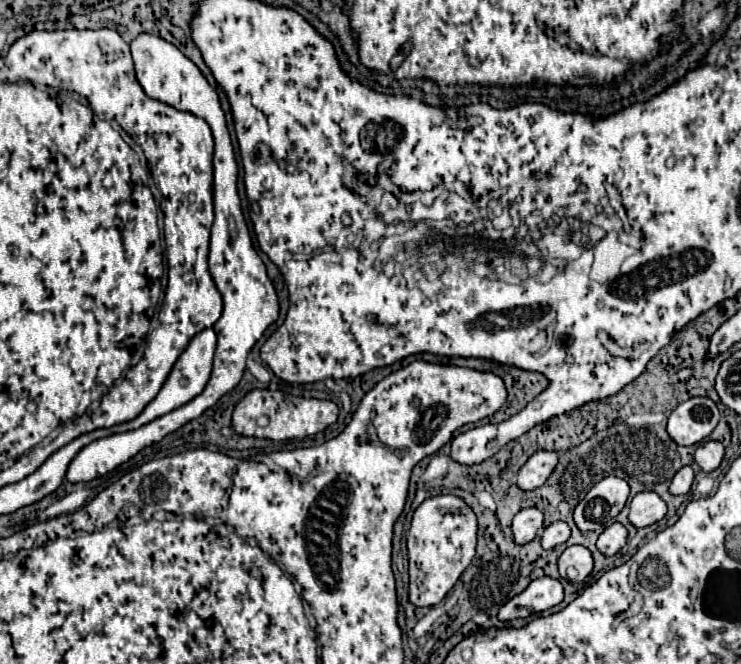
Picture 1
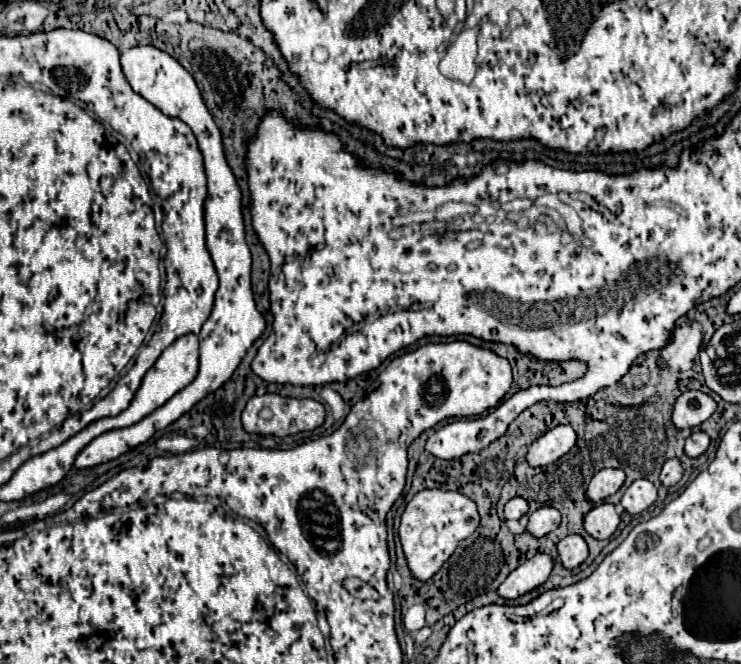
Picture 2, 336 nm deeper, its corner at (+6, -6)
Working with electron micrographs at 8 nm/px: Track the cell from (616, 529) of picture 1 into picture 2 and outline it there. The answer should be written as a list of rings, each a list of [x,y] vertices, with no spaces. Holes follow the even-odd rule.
[[[602,503],[590,509],[584,515],[584,529],[594,537],[594,539],[608,539],[620,523],[620,515],[616,513],[612,503]]]

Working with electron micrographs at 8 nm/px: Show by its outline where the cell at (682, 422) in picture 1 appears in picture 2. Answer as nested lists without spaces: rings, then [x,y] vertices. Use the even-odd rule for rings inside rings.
[[[686,391],[674,403],[672,421],[678,429],[686,429],[686,427],[692,429],[704,423],[716,411],[716,407],[718,405],[710,395],[702,391]]]

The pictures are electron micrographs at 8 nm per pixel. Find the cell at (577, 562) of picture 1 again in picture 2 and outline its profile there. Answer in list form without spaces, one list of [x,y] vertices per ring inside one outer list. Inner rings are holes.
[[[566,535],[558,543],[558,555],[566,569],[574,569],[588,557],[588,545],[580,535]]]

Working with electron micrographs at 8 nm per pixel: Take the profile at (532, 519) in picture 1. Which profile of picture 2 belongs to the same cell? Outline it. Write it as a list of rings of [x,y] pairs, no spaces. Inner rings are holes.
[[[512,497],[506,505],[504,505],[504,517],[518,521],[524,513],[528,513],[528,503],[524,497]]]

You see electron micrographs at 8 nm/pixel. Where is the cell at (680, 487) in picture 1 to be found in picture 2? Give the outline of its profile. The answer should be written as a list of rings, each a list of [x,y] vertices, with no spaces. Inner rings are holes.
[[[668,459],[666,463],[664,463],[664,467],[662,467],[662,471],[660,471],[660,481],[662,481],[662,485],[666,485],[666,487],[672,487],[672,485],[676,485],[680,479],[682,479],[682,465],[680,465],[680,461],[678,459]]]

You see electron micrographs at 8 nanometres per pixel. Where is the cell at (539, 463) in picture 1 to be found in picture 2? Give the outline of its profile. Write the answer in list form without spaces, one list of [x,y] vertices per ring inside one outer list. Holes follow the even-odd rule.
[[[556,425],[538,437],[528,449],[528,463],[532,467],[544,467],[566,455],[576,443],[576,431],[572,425]]]

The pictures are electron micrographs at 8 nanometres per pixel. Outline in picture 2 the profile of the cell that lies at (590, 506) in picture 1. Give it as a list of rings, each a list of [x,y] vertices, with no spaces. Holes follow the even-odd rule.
[[[600,469],[586,491],[586,499],[594,503],[602,503],[606,497],[614,495],[624,483],[624,471],[622,469]]]

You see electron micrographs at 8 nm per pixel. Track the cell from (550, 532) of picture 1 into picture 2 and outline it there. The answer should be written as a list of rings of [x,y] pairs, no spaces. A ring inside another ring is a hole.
[[[540,507],[534,513],[530,513],[530,521],[528,521],[528,531],[534,537],[544,537],[550,531],[554,531],[560,525],[560,513],[554,507]]]

